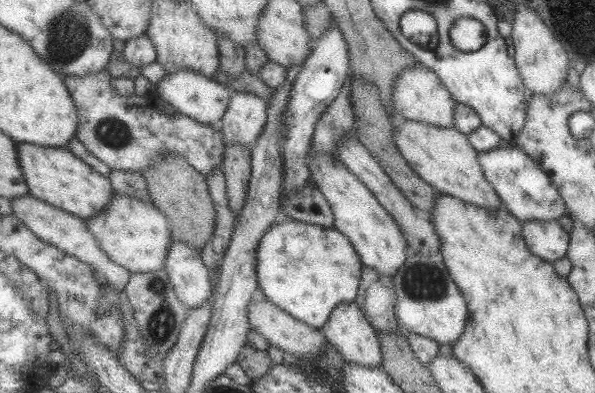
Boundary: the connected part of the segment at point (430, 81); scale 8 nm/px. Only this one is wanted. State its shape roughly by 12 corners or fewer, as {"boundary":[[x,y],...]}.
{"boundary":[[419,62],[399,73],[391,97],[406,120],[453,127],[457,102]]}

